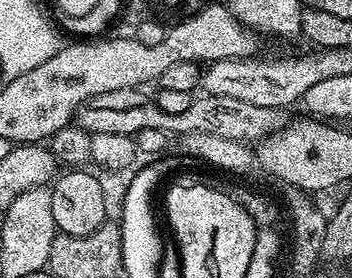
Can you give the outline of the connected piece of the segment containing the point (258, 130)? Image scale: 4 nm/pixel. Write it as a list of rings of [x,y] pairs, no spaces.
[[[120,88],[116,92],[104,92],[92,100],[88,100],[78,109],[77,125],[87,130],[90,135],[96,132],[116,132],[127,136],[138,136],[141,130],[167,130],[170,134],[185,136],[196,132],[208,132],[208,136],[224,136],[224,140],[236,140],[247,144],[257,144],[269,138],[275,131],[282,130],[284,116],[282,110],[260,108],[256,104],[248,104],[244,100],[236,100],[232,96],[212,96],[202,94],[195,97],[183,110],[165,110],[158,106],[153,97],[150,98],[141,89]]]

